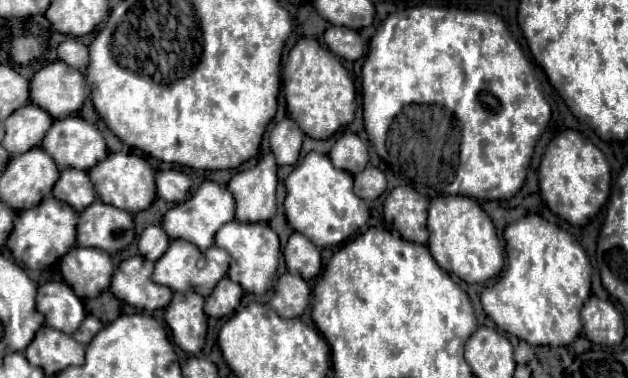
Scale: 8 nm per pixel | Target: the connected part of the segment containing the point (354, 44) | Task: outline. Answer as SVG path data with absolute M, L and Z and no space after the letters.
M330 26L324 32L324 42L336 56L350 62L358 60L364 54L364 42L360 34L356 30L348 30L346 26Z

